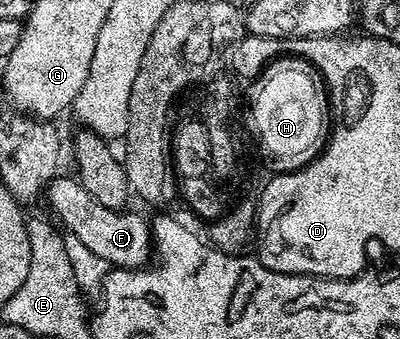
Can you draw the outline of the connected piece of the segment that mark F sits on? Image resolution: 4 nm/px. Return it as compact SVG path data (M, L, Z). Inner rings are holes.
M57 177L46 188L46 200L54 214L60 218L59 226L67 233L74 234L98 257L102 257L116 269L139 269L154 255L154 240L149 220L135 215L132 209L111 211L106 205L98 205L86 193L79 178Z

